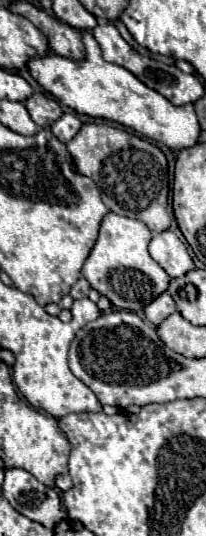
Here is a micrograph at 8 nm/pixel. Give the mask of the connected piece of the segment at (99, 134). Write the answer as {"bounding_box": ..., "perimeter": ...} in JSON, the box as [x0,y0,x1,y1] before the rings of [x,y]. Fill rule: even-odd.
{"bounding_box":[68,123,173,233],"perimeter":[[[86,123],[68,143],[68,153],[76,171],[98,185],[102,201],[112,213],[138,219],[156,233],[170,227],[173,216],[168,213],[168,163],[156,145],[108,123]]]}

